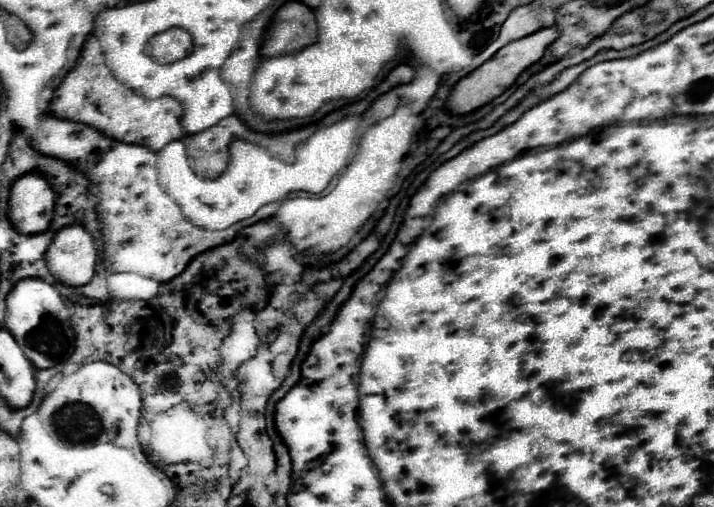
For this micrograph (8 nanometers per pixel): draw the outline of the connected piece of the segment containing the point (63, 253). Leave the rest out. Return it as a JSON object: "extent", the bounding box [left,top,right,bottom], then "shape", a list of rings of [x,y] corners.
{"extent":[46,227,96,287],"shape":[[[64,227],[46,251],[46,263],[52,275],[62,275],[68,287],[82,287],[94,277],[96,249],[84,227]]]}

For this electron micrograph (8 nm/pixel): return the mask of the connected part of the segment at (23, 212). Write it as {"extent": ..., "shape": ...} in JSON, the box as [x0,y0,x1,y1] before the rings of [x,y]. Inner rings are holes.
{"extent":[8,173,54,235],"shape":[[[40,173],[22,175],[10,191],[8,219],[20,235],[48,231],[54,215],[54,191]]]}

